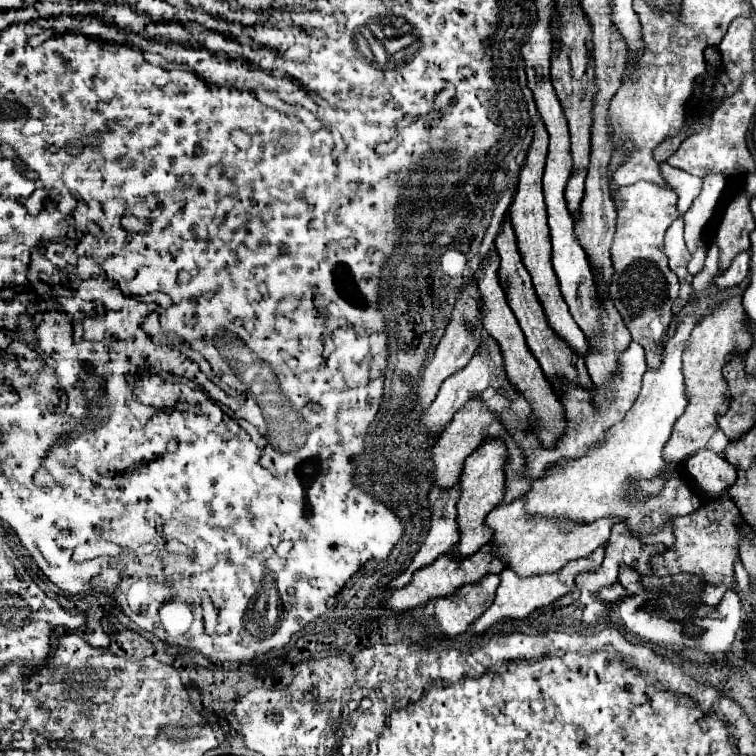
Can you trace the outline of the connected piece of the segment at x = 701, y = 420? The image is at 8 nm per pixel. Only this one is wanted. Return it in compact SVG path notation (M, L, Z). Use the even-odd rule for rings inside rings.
M742 295L726 297L714 312L705 317L694 327L688 349L683 354L683 375L688 387L690 407L676 421L670 441L664 447L664 459L668 463L680 463L684 457L706 447L706 441L718 431L718 419L730 407L730 397L726 395L724 365L734 357L744 357L752 343L752 335L746 325L746 311L742 307Z

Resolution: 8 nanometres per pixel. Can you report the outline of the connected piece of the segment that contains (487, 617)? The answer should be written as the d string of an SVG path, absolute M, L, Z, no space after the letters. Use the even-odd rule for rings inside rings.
M598 547L590 557L586 559L574 559L570 561L564 569L556 571L556 573L550 573L550 575L536 575L536 577L530 577L530 579L520 579L516 577L514 571L510 569L504 569L500 573L500 585L498 585L498 591L496 591L496 599L494 603L490 605L490 609L480 615L470 627L472 627L472 633L474 635L482 635L484 631L488 631L492 625L500 623L500 621L506 621L506 619L524 619L528 617L530 613L534 613L536 609L540 607L546 607L550 605L552 601L556 601L558 597L574 591L574 577L576 573L580 571L592 571L592 569L598 569L602 565L602 559L604 559L604 547Z

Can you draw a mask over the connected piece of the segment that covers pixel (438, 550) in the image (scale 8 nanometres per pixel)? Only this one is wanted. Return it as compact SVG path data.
M432 485L430 493L428 493L428 507L430 507L430 525L428 525L428 533L420 545L420 549L414 553L414 557L410 559L410 563L406 565L406 569L394 577L388 585L386 585L386 591L394 591L398 587L404 587L410 583L414 571L434 563L440 555L444 555L446 551L452 551L454 545L458 543L458 525L456 525L456 501L458 501L458 487L454 489L448 489L448 491L442 491L438 489L436 485Z

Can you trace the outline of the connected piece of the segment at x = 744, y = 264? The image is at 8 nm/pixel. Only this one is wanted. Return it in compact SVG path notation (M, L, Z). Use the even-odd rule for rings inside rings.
M748 251L736 255L734 257L734 263L730 263L730 267L716 277L716 285L718 287L734 287L734 285L740 285L748 277L748 263L750 263Z

